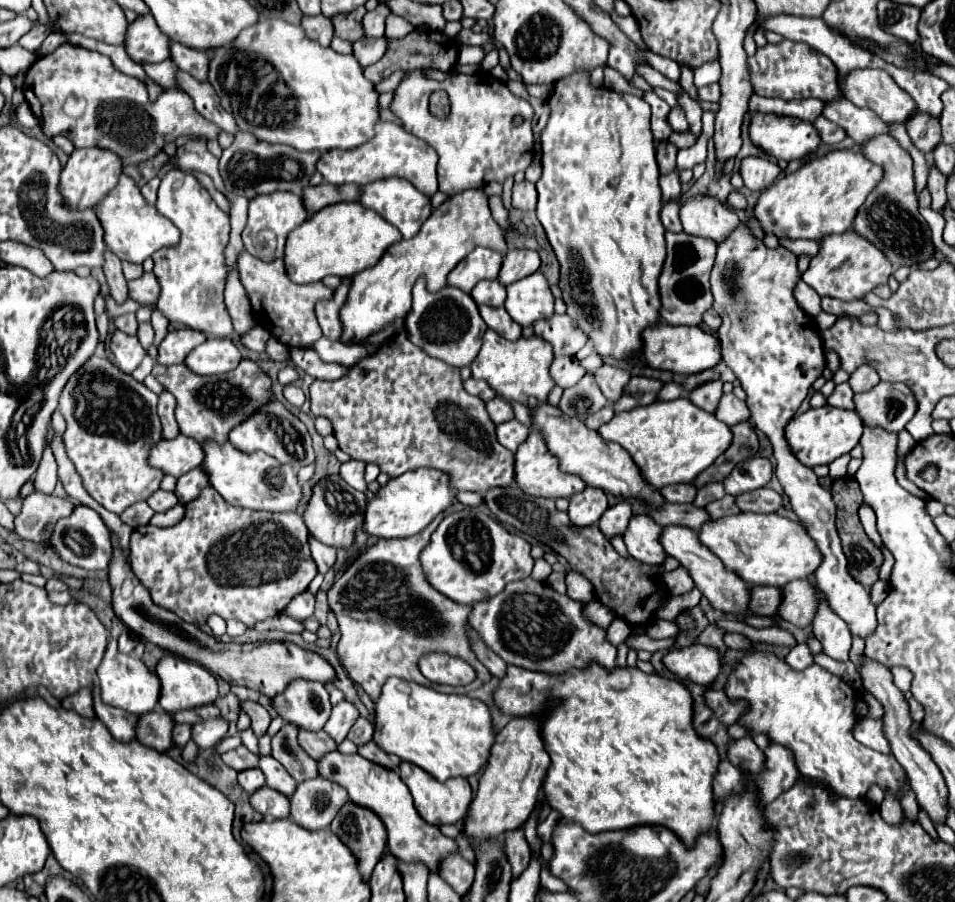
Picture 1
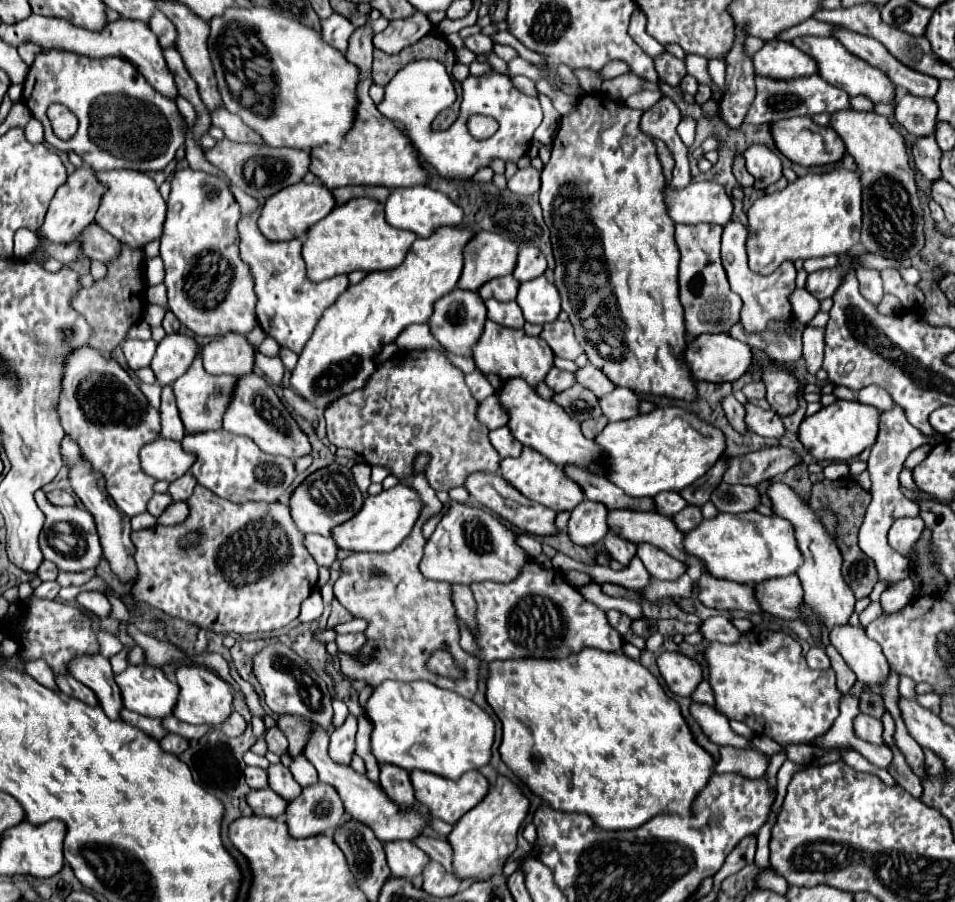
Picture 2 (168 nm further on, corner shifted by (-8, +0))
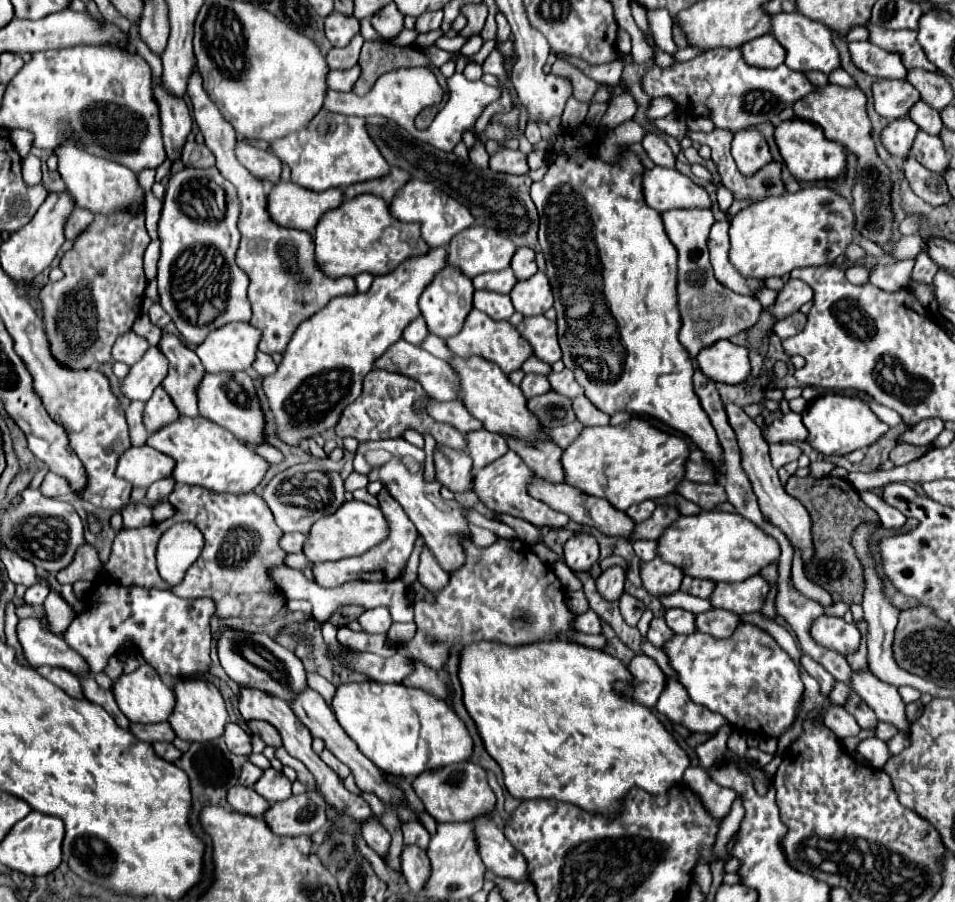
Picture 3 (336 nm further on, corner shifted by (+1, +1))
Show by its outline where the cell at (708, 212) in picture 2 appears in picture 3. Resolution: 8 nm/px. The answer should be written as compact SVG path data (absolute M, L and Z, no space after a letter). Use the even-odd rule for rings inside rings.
M661 166L645 170L643 192L645 200L649 196L649 206L657 212L667 212L677 208L681 210L711 208L711 198L705 192L705 188L697 186L685 174Z

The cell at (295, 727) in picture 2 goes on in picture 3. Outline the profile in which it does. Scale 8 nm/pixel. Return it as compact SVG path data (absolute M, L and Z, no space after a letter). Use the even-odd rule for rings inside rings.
M255 720L255 722L249 722L249 730L251 730L251 734L261 736L267 746L277 748L277 746L283 744L283 740L281 740L277 728L271 726L271 724L267 724L267 722L261 722L261 720L259 720L259 722L257 722L257 720Z

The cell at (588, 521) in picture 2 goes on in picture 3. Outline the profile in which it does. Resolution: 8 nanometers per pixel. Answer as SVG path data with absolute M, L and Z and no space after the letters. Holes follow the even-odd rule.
M575 532L565 542L565 564L575 572L587 572L599 558L599 544L589 532Z

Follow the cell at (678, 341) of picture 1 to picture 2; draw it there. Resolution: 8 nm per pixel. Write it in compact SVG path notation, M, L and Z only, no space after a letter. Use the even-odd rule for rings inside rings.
M720 333L700 335L684 353L686 363L698 381L738 381L752 365L752 351L748 345Z

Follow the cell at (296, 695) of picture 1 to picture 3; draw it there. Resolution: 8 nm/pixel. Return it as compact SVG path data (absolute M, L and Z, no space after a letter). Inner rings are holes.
M221 630L219 640L219 660L225 672L231 680L235 680L243 688L255 688L265 694L277 696L291 704L301 692L307 690L307 672L303 668L303 662L287 648L277 644L267 634L255 632L239 632L239 630Z

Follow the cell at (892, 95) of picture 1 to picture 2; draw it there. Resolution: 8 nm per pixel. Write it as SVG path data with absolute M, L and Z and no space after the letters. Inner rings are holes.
M802 35L796 37L792 41L800 51L804 51L806 55L810 55L816 65L818 65L818 75L828 81L830 85L836 85L840 89L844 89L848 95L866 95L872 99L872 103L890 103L894 97L894 85L892 81L886 77L886 73L882 73L880 69L874 69L872 65L866 65L860 57L852 55L848 49L844 49L844 45L836 39L836 37L812 37L812 35Z

